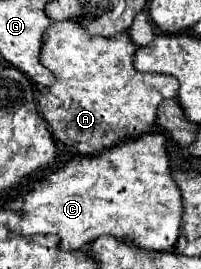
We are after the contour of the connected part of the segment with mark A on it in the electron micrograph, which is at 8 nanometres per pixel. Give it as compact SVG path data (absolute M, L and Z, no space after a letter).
M72 20L52 22L48 26L40 64L56 76L56 82L42 90L38 106L54 138L90 156L150 130L160 100L176 98L178 80L136 72L132 68L134 52L136 46L126 32L114 38L100 38L88 36L88 32L84 32L80 24L72 24Z

